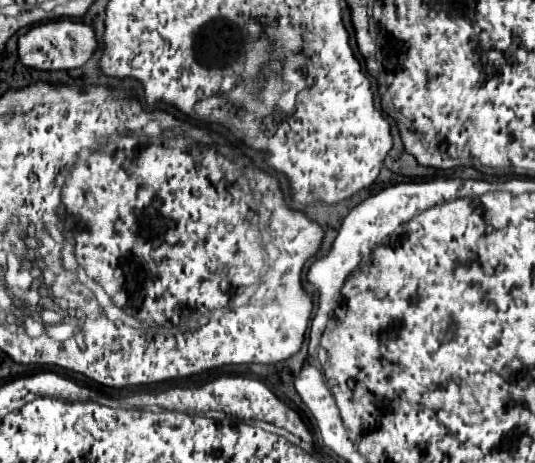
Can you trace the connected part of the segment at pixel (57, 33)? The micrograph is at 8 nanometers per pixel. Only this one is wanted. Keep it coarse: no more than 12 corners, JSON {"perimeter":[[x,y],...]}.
{"perimeter":[[46,22],[18,40],[22,64],[72,70],[96,52],[92,26]]}

